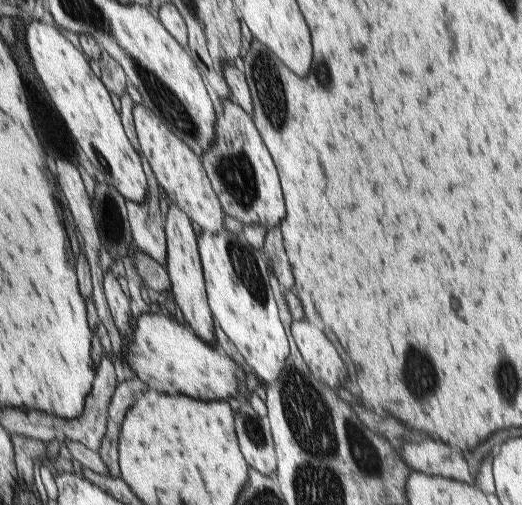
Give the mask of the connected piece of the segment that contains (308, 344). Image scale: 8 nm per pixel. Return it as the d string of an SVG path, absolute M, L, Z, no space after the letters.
M305 319L301 322L292 320L290 329L305 364L317 380L325 380L327 384L331 384L331 388L337 388L337 384L343 384L347 380L343 360L317 326Z

